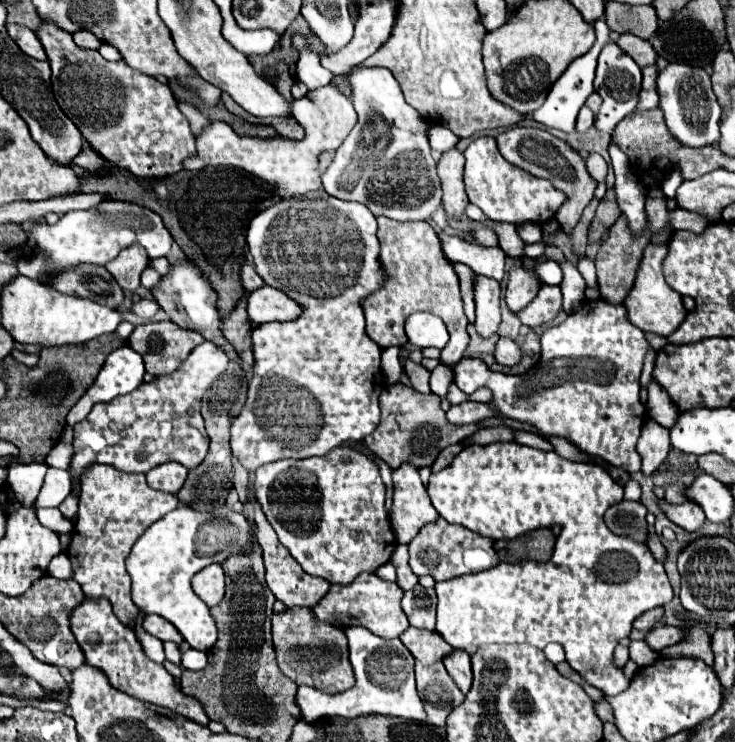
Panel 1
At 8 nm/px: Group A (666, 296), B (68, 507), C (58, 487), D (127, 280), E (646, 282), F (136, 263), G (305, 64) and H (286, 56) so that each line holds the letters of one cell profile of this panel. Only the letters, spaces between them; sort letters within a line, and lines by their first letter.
A E
B
C
D F
G
H

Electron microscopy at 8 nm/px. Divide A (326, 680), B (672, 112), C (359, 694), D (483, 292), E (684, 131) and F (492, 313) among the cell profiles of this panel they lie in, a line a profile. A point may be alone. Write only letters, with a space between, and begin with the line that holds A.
A
B E
C
D F

